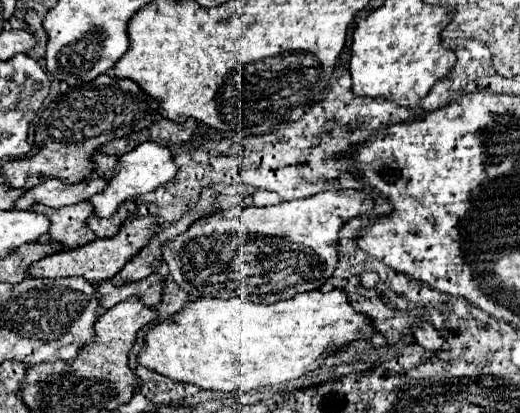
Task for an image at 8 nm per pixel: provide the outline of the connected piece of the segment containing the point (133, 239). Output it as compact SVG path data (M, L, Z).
M136 216L136 218L130 218L130 220L124 220L118 234L112 236L112 238L96 238L92 242L88 242L86 246L80 246L80 248L74 248L74 250L64 250L64 252L56 252L56 254L50 254L38 262L34 262L30 268L28 268L28 276L34 276L34 278L62 278L62 276L82 276L86 278L90 284L98 284L102 280L110 280L112 276L116 276L124 264L128 260L132 260L140 250L142 246L148 244L148 240L152 238L154 230L156 230L156 220L152 216Z

